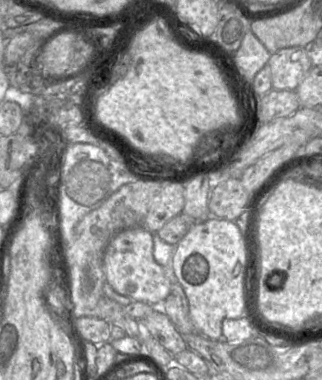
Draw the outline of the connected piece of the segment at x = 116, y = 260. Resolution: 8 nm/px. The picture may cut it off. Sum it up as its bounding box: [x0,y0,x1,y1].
[103,227,170,306]

